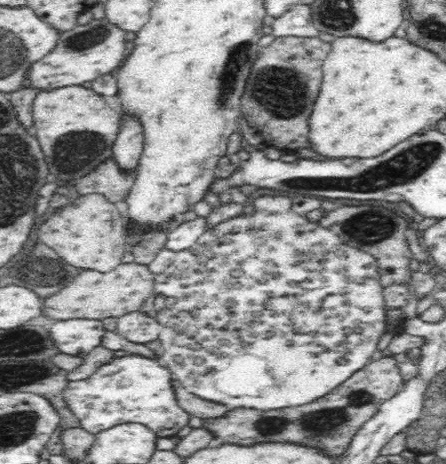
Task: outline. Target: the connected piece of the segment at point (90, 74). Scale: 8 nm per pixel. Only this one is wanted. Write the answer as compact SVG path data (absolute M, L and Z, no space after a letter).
M107 18L93 19L85 25L76 24L71 30L61 33L62 37L58 45L46 57L43 57L43 62L35 64L35 70L31 70L31 82L27 85L51 90L61 86L91 82L97 77L109 75L113 70L117 70L128 57L125 33L125 30L121 30Z

